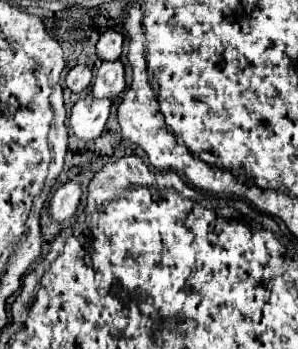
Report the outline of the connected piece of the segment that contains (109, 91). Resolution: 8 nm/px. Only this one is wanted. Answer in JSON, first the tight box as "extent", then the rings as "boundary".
{"extent":[92,60,126,98],"boundary":[[[120,60],[116,62],[102,62],[102,66],[96,72],[96,80],[92,84],[94,98],[116,98],[126,88],[124,80],[124,64]]]}

